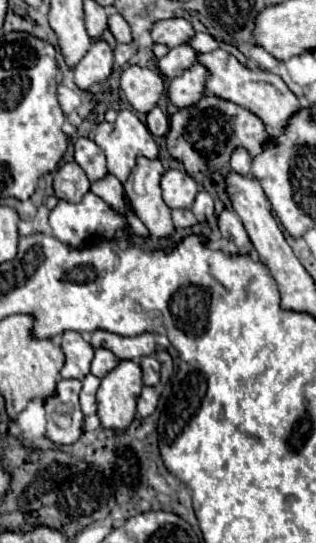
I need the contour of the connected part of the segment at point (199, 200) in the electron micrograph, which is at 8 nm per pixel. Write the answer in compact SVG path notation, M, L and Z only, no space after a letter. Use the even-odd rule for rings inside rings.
M199 191L193 203L193 213L199 221L207 221L215 213L215 197L209 191Z

